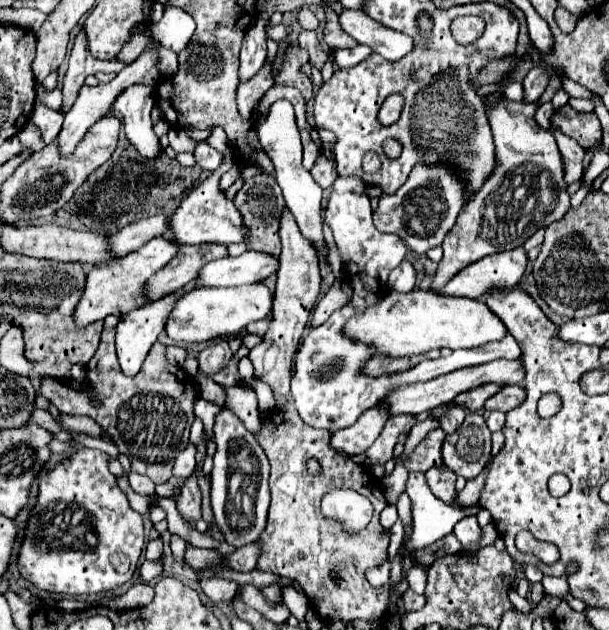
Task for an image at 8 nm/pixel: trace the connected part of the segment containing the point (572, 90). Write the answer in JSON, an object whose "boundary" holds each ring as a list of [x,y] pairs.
{"boundary":[[[565,78],[563,80],[563,88],[567,90],[567,94],[569,96],[577,96],[577,98],[589,98],[589,100],[593,100],[593,92],[591,90],[585,90],[583,86],[579,86],[579,84],[575,84],[573,80],[569,80],[569,78]]]}

